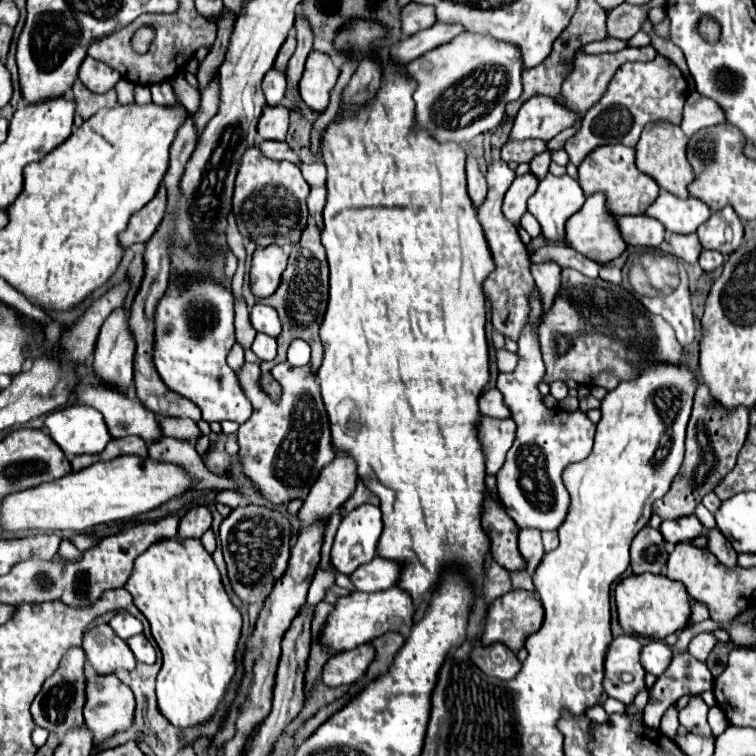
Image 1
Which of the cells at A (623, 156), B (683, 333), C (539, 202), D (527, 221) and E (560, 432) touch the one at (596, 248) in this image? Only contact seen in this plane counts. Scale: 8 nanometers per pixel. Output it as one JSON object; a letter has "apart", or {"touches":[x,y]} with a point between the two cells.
{"A":{"touches":[605,202]},"B":"apart","C":{"touches":[570,216]},"D":"apart","E":"apart"}

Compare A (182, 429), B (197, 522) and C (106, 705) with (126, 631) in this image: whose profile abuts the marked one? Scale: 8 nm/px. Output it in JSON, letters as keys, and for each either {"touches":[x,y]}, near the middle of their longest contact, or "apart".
{"A":"apart","B":"apart","C":"apart"}

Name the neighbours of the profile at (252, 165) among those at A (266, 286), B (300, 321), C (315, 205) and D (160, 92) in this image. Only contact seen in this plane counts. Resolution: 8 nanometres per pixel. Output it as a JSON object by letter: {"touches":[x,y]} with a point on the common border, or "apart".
{"A":{"touches":[274,245]},"B":{"touches":[300,236]},"C":{"touches":[306,204]},"D":"apart"}

